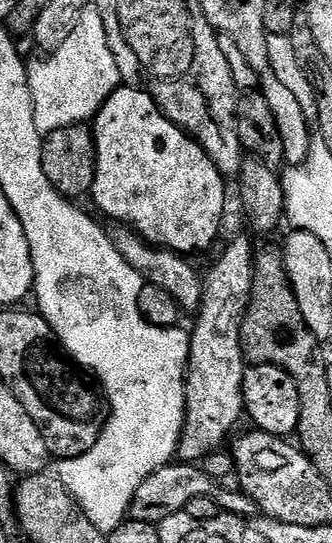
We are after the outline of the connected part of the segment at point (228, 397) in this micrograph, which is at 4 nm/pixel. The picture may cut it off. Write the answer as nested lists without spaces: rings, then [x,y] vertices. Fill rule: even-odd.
[[[236,239],[203,276],[204,293],[196,324],[190,327],[188,370],[184,372],[184,428],[178,448],[183,462],[196,465],[210,453],[221,450],[224,438],[237,430],[236,422],[244,415],[242,381],[246,360],[240,326],[252,300],[255,272],[254,243]]]

